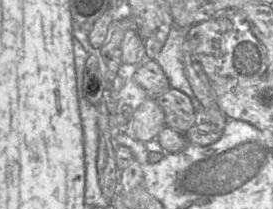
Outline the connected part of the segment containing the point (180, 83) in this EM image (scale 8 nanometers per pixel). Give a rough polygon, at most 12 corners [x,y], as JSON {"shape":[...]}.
{"shape":[[173,25],[155,61],[170,86],[203,106],[189,84],[182,62],[186,31]]}

